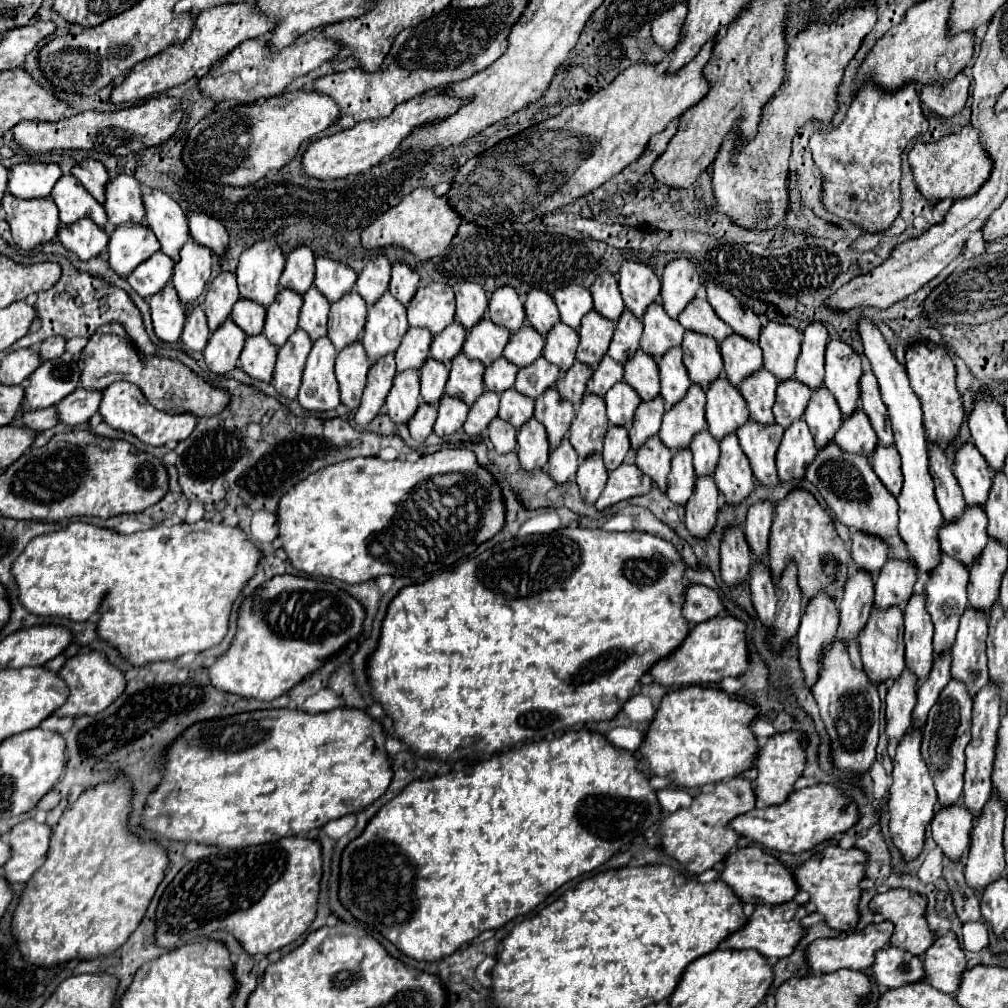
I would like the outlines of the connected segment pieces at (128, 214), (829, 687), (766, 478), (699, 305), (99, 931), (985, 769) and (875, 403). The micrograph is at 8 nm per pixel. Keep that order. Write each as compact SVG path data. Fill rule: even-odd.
M119 174L105 186L107 224L119 226L123 222L143 222L145 210L141 200L139 182L127 174Z
M835 638L821 656L819 678L813 686L813 696L821 710L827 734L833 746L833 762L839 770L865 772L875 760L875 746L879 738L879 710L881 700L877 684L865 674L863 668L855 668L849 656L849 648L841 638Z
M753 420L745 422L737 430L741 448L747 454L753 474L761 484L767 486L779 484L775 468L775 452L779 448L783 432L785 430L779 424L759 424Z
M701 288L697 292L697 296L685 306L685 310L679 314L679 324L687 330L695 330L695 332L703 332L707 336L713 336L717 342L723 340L725 336L729 336L733 330L731 326L727 326L711 308L711 304L705 298L705 290Z
M121 776L121 778L113 778L111 782L97 784L95 788L89 788L87 792L81 792L77 796L77 800L63 812L57 828L53 830L53 838L51 838L51 848L49 848L47 860L31 876L31 880L27 882L27 886L23 890L23 896L21 896L21 902L19 902L19 906L15 910L15 916L13 916L13 922L11 922L11 930L15 930L15 938L19 938L19 950L23 950L23 958L27 958L27 962L31 962L35 966L53 966L53 964L75 960L77 956L79 956L79 960L93 960L93 958L99 958L99 956L107 956L107 954L115 952L121 944L125 944L125 940L141 924L141 920L143 920L143 916L147 912L147 906L149 906L157 886L165 878L165 872L167 872L167 866L169 866L169 858L167 858L167 850L159 842L155 842L155 840L147 840L145 842L145 840L137 838L129 830L129 814L133 810L131 808L131 798L133 798L133 784L125 776Z
M987 682L975 694L973 698L973 720L971 720L971 742L965 748L965 790L963 790L963 802L971 810L971 814L977 818L983 810L987 798L991 798L991 770L995 760L995 730L999 730L999 718L1001 718L1001 698L999 698L999 686L993 682Z
M867 364L863 368L859 388L861 388L861 408L869 416L871 424L873 424L873 428L877 432L879 444L893 446L893 430L891 430L889 418L887 418L887 406L883 406L879 386L877 386L875 376L871 374L871 368Z

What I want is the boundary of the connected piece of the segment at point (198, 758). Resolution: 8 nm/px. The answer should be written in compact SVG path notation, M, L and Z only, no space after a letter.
M291 708L255 710L255 712L235 714L235 716L227 716L227 718L197 722L195 726L187 728L187 732L183 732L183 736L179 736L179 740L175 744L171 744L167 758L165 758L165 766L163 766L163 780L157 786L157 790L149 796L149 804L143 814L143 826L147 830L157 832L171 840L203 842L203 844L213 844L219 848L255 846L255 844L263 844L263 842L275 842L285 836L307 836L311 830L323 828L331 820L337 820L345 814L353 814L353 812L367 808L379 796L385 794L385 790L389 788L389 784L393 780L389 754L385 750L385 738L387 738L387 734L383 730L383 724L359 708L335 708L335 710L319 712L319 714L309 714L309 712L291 710Z

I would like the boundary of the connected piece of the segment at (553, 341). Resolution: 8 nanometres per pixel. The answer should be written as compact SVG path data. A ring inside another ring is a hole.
M557 322L545 336L543 356L551 364L557 364L561 372L567 372L575 362L577 346L579 346L577 330L563 322Z

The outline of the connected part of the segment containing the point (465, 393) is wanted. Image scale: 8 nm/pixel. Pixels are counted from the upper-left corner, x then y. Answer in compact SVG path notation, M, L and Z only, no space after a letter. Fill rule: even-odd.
M463 352L457 354L455 360L451 362L451 374L445 392L453 394L455 398L461 398L463 402L467 402L467 406L471 406L485 390L483 370L485 366L481 362L467 358Z

